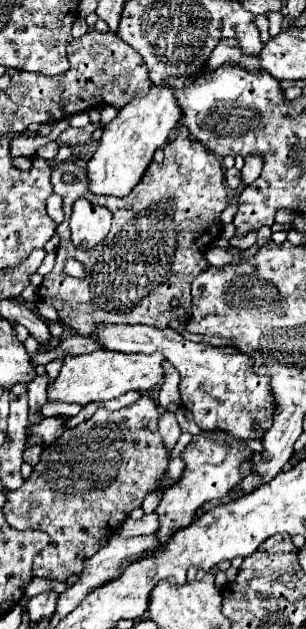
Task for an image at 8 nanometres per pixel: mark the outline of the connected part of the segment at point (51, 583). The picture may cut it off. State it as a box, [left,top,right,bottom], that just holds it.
[25,577,77,599]

